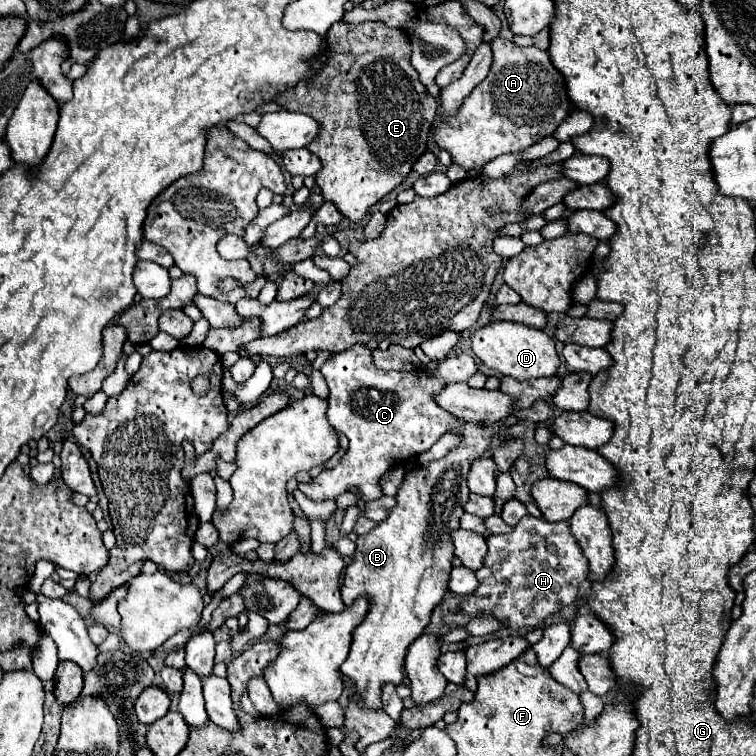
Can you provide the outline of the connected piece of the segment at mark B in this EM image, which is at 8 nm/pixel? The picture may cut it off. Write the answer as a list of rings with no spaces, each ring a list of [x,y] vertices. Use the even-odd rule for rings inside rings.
[[[509,415],[493,425],[465,421],[459,429],[451,431],[461,437],[459,447],[451,449],[439,461],[429,461],[409,471],[395,493],[397,505],[389,511],[387,519],[355,541],[357,549],[353,563],[345,569],[341,597],[345,605],[351,605],[359,595],[365,595],[369,599],[369,611],[353,631],[349,659],[341,665],[341,673],[355,683],[355,693],[361,695],[365,707],[381,709],[379,691],[383,683],[401,685],[409,645],[429,625],[433,607],[447,591],[453,559],[449,533],[459,529],[463,505],[469,499],[465,481],[471,463],[487,451],[491,437],[503,425],[511,427],[515,423],[517,419]]]

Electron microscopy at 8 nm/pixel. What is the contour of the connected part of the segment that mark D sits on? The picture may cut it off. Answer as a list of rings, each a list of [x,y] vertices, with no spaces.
[[[495,321],[471,335],[473,353],[493,371],[513,377],[517,381],[553,377],[559,367],[559,357],[555,353],[555,343],[541,329],[533,329],[527,325],[511,323],[511,321]]]

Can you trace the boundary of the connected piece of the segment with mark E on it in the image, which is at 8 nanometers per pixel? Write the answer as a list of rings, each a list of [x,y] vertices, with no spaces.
[[[339,21],[329,31],[325,53],[327,61],[311,81],[299,81],[293,89],[275,95],[273,101],[283,109],[305,113],[319,123],[319,135],[311,141],[311,145],[307,145],[307,149],[321,159],[315,183],[325,201],[331,201],[341,215],[359,223],[371,205],[403,183],[413,163],[425,153],[427,137],[435,121],[437,99],[427,93],[417,71],[411,67],[411,43],[401,29],[391,29],[381,21],[367,21],[359,25]]]

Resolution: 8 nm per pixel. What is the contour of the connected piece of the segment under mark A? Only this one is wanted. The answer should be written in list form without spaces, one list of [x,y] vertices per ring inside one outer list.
[[[495,37],[489,45],[493,53],[489,75],[463,101],[457,117],[441,123],[433,135],[435,143],[451,153],[453,163],[467,171],[481,169],[503,153],[531,147],[537,139],[551,135],[571,113],[565,79],[551,65],[545,51],[515,47],[501,37]]]

